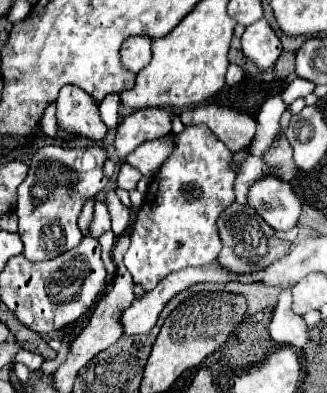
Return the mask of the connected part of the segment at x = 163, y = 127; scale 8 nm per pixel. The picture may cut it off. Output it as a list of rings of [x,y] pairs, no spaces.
[[[146,108],[122,118],[116,132],[116,152],[120,162],[124,162],[126,152],[132,152],[138,144],[170,134],[174,114],[178,114],[178,110]]]

